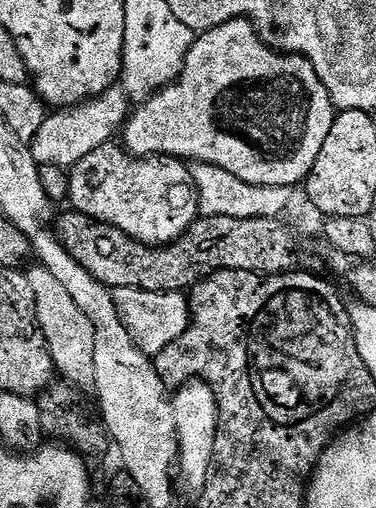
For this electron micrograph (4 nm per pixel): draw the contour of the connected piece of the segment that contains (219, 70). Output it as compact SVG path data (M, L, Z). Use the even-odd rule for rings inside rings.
M232 20L218 28L212 28L210 32L202 32L194 39L191 50L185 59L185 65L181 75L168 84L166 88L144 101L141 108L132 113L125 121L123 129L123 147L132 156L175 156L186 162L199 164L214 164L227 170L229 174L235 174L243 182L251 186L267 186L268 188L293 188L300 185L308 178L309 172L315 166L315 158L319 158L319 150L323 150L323 142L327 142L327 134L331 134L331 126L335 122L337 112L332 97L329 96L327 86L315 72L315 66L306 56L295 56L284 52L276 52L261 41L261 35L257 33L257 27L251 20Z

